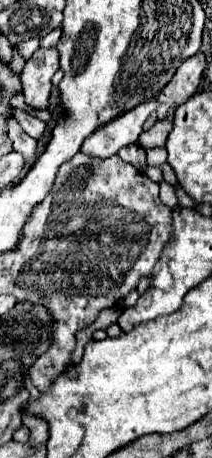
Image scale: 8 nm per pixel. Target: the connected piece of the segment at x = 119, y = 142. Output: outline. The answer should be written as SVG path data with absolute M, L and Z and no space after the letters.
M151 98L151 102L145 102L143 106L137 106L131 110L131 114L125 114L123 118L115 118L111 126L103 126L103 130L95 130L87 142L83 142L81 152L95 158L109 158L117 154L123 146L129 146L137 142L139 134L143 132L143 122L149 118L151 112L155 112L157 98Z

